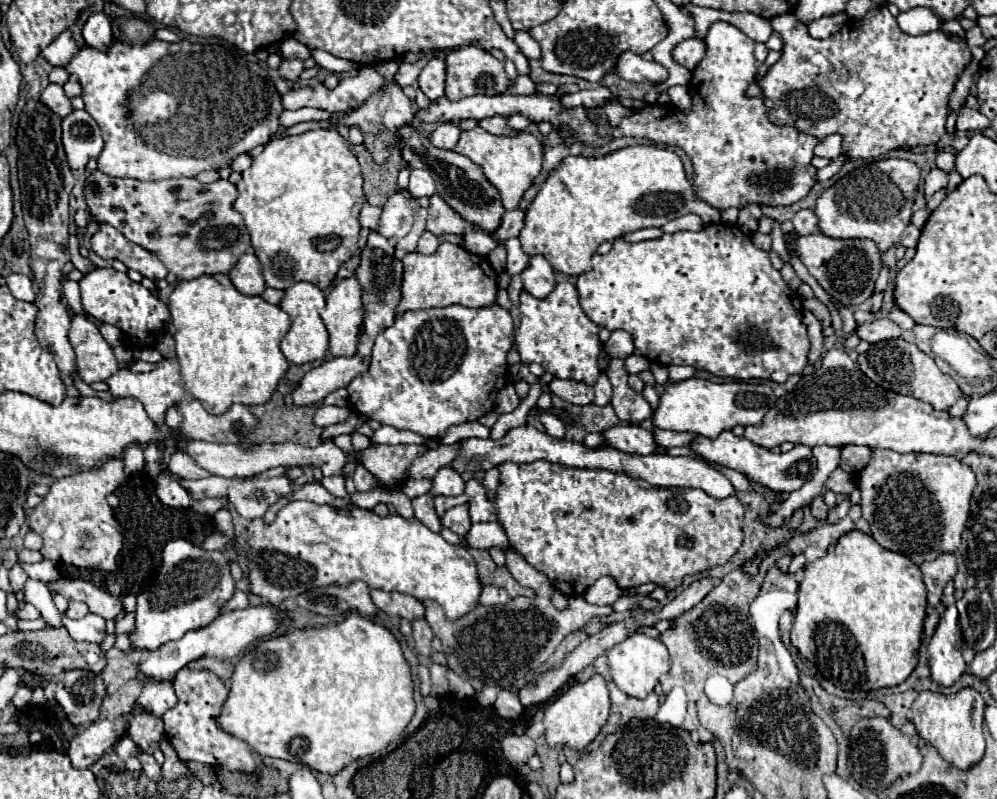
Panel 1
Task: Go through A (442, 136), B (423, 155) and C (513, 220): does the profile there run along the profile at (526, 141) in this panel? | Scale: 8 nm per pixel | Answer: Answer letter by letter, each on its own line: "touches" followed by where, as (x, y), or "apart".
A: touches (458, 140)
B: touches (484, 175)
C: touches (514, 208)

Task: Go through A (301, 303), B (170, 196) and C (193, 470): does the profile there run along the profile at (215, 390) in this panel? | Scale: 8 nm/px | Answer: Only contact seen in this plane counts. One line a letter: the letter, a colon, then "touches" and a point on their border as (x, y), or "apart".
A: touches (286, 333)
B: touches (202, 275)
C: apart

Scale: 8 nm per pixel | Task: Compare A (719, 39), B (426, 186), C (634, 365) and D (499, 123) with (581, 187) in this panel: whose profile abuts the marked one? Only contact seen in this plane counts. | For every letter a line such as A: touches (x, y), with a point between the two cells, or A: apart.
A: touches (701, 199)
B: apart
C: apart
D: apart

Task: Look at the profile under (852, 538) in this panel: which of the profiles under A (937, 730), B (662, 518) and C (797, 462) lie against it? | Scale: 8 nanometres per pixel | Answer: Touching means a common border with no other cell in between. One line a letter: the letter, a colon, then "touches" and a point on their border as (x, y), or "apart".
A: apart
B: apart
C: apart

